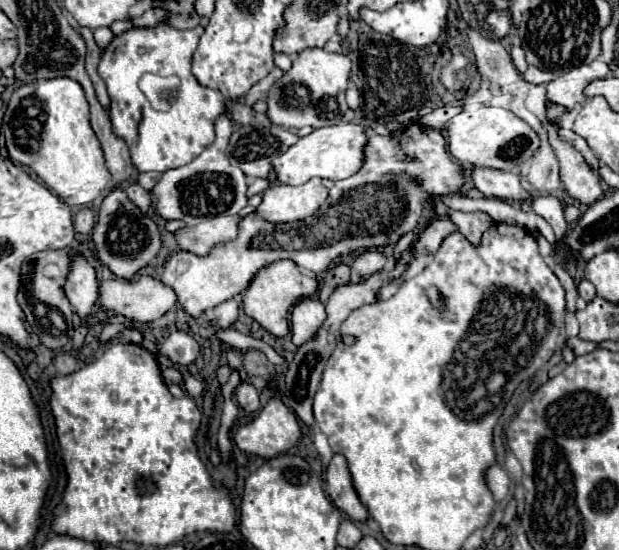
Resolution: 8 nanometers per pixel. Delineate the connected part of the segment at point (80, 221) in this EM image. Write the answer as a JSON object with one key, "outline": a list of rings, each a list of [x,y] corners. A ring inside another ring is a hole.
{"outline":[[[83,207],[77,215],[75,215],[75,231],[77,233],[91,233],[93,231],[93,225],[95,225],[95,215],[91,209]]]}

